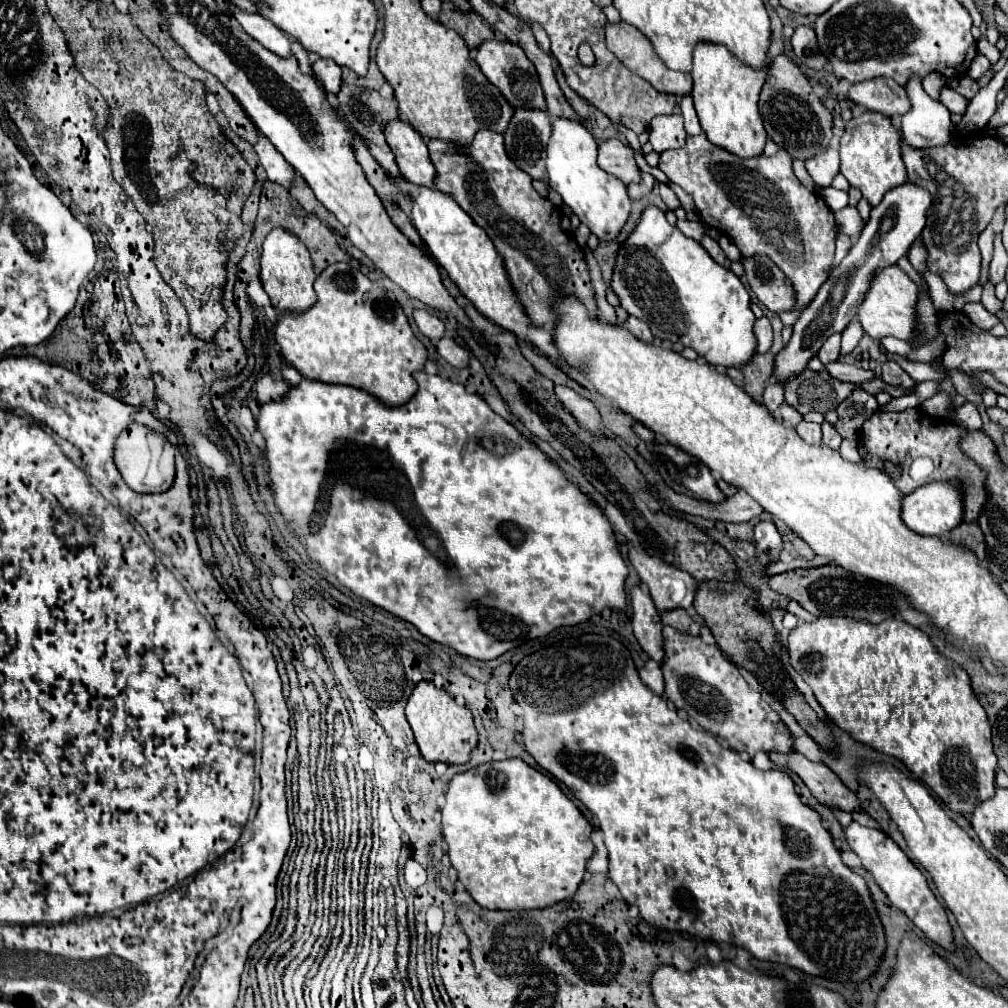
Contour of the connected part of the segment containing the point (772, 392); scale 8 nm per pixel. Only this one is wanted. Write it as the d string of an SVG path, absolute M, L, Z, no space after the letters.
M772 378L772 382L766 384L766 390L764 390L764 406L770 412L774 412L782 402L784 402L784 382L778 382L776 378Z

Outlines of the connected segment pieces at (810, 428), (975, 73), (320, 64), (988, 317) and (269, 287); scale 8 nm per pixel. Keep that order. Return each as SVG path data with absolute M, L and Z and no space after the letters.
M802 420L798 426L796 426L798 434L808 440L808 442L820 442L822 440L822 430L820 430L820 424L814 424L814 422L806 422Z
M978 54L971 63L969 76L974 80L979 79L990 68L990 65L986 56Z
M316 60L312 64L312 70L316 74L316 80L320 82L320 86L328 92L328 94L338 94L340 92L340 84L342 84L342 72L340 66L334 60Z
M968 302L968 304L964 304L962 312L964 312L978 328L982 328L982 330L990 330L990 328L994 328L994 326L1000 322L1000 320L998 320L996 316L992 316L982 304L972 304L972 302Z
M274 228L272 234L268 234L262 244L260 280L272 300L272 306L278 310L300 312L300 310L308 310L308 306L316 302L316 292L312 288L316 274L314 274L310 252L306 244L300 238L296 238L296 234L284 228Z

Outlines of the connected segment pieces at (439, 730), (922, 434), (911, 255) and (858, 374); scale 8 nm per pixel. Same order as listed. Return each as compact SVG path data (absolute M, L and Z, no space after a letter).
M420 682L408 698L406 718L426 762L466 764L470 760L470 750L478 742L472 712L464 706L458 706L446 690L436 688L432 682Z
M908 408L902 412L876 412L862 426L862 444L868 450L866 466L882 468L882 464L880 464L882 458L900 464L902 466L902 480L898 482L898 486L904 494L908 494L910 490L914 490L918 486L918 482L910 478L910 464L916 458L930 458L934 462L934 470L930 474L930 480L946 478L946 476L962 480L962 486L966 486L964 522L974 522L980 516L980 510L984 508L984 502L986 502L984 472L972 460L968 460L968 456L964 456L960 452L960 446L958 446L960 436L962 436L962 430L946 420L930 422L930 424L926 420L922 422L922 414L918 412L918 408Z
M918 240L918 242L910 248L910 252L908 252L908 260L910 260L910 264L916 268L916 272L918 272L922 278L924 278L924 270L926 270L926 258L928 258L928 252L926 252L922 240Z
M832 362L826 366L826 370L832 374L832 378L840 382L850 382L850 384L866 384L870 380L876 380L876 374L872 370L864 370L856 364L842 364L842 362Z

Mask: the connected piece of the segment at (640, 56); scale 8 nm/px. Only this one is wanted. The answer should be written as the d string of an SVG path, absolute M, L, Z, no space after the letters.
M618 22L618 24L606 24L606 44L608 48L616 54L616 58L626 66L630 68L634 74L638 74L640 78L648 80L658 92L668 92L668 94L674 94L678 98L684 98L692 92L692 78L688 72L674 72L670 70L662 60L660 56L654 52L650 40L634 26L626 24L626 22Z

